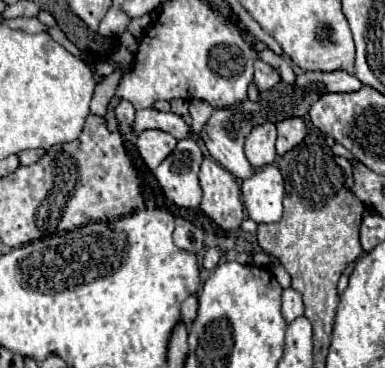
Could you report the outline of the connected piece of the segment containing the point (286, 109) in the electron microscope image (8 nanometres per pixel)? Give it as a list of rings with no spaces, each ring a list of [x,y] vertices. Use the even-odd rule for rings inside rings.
[[[337,70],[337,72],[303,72],[301,76],[297,76],[297,82],[293,86],[279,82],[271,92],[261,92],[257,102],[243,100],[243,102],[229,106],[229,108],[217,108],[199,134],[201,134],[201,140],[207,146],[207,152],[211,154],[211,158],[217,160],[233,176],[239,176],[243,180],[243,178],[249,178],[253,174],[253,166],[247,162],[245,152],[243,152],[243,142],[245,142],[245,138],[253,126],[263,124],[267,120],[279,122],[279,120],[289,118],[289,116],[307,116],[309,106],[319,96],[327,94],[327,92],[355,92],[355,90],[361,90],[361,86],[363,84],[353,74],[347,74],[343,70]]]

